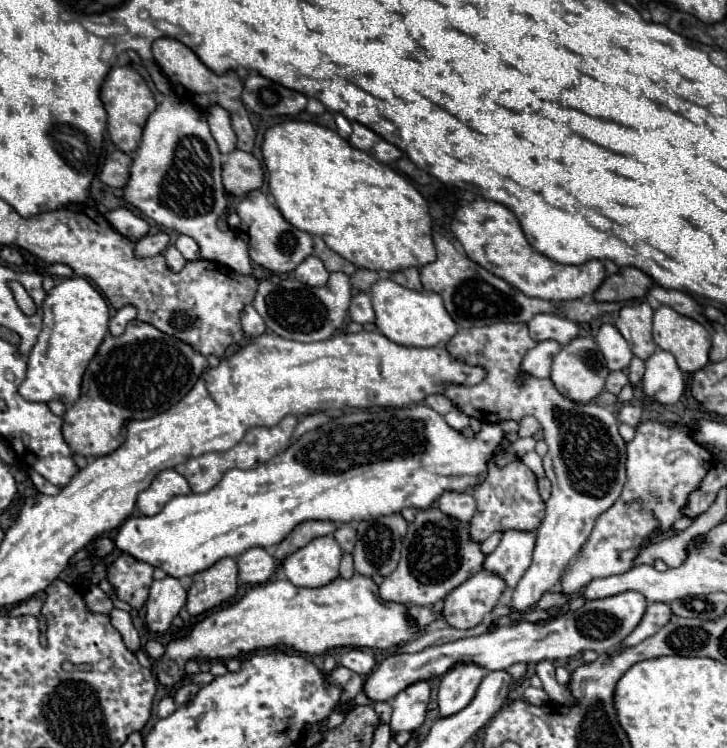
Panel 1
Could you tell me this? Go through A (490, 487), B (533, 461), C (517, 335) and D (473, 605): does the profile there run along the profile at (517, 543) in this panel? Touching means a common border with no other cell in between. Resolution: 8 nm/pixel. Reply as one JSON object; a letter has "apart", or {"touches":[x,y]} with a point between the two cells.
{"A":{"touches":[519,530]},"B":"apart","C":{"touches":[530,563]},"D":{"touches":[499,575]}}

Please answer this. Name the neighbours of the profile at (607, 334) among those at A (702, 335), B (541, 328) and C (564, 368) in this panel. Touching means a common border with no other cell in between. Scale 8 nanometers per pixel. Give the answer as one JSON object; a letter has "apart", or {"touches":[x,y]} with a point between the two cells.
{"A":"apart","B":"apart","C":{"touches":[601,352]}}

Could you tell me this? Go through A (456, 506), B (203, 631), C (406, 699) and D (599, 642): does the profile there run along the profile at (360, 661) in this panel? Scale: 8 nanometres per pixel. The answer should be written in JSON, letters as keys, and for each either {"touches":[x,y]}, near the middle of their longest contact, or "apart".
{"A":"apart","B":{"touches":[360,647]},"C":"apart","D":{"touches":[372,671]}}

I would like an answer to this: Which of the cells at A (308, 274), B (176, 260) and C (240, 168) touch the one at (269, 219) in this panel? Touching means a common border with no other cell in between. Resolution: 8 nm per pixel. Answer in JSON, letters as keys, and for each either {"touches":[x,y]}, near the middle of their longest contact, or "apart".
{"A":{"touches":[301,262]},"B":"apart","C":{"touches":[246,193]}}

